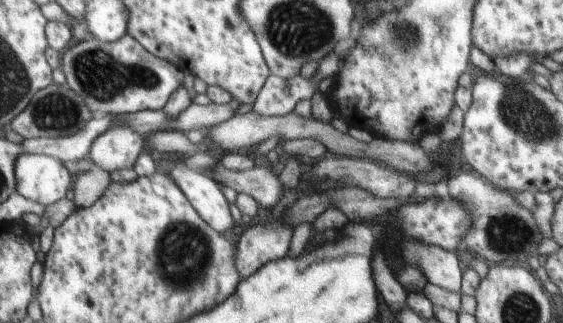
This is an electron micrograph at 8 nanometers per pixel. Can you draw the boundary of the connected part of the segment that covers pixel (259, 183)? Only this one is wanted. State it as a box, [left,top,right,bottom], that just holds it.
[209,163,283,213]

